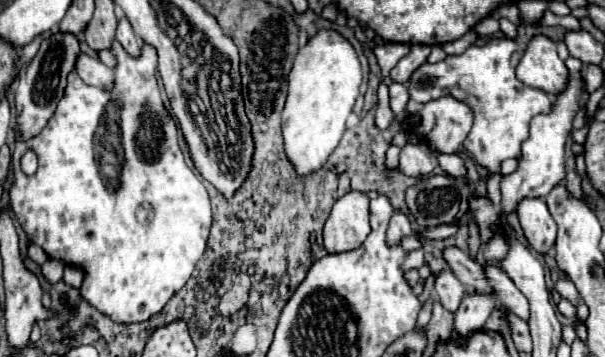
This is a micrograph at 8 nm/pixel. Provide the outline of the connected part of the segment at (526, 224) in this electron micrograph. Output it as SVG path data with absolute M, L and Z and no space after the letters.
M525 198L517 206L517 216L529 246L545 256L555 246L557 236L557 224L549 214L547 204L539 198Z

